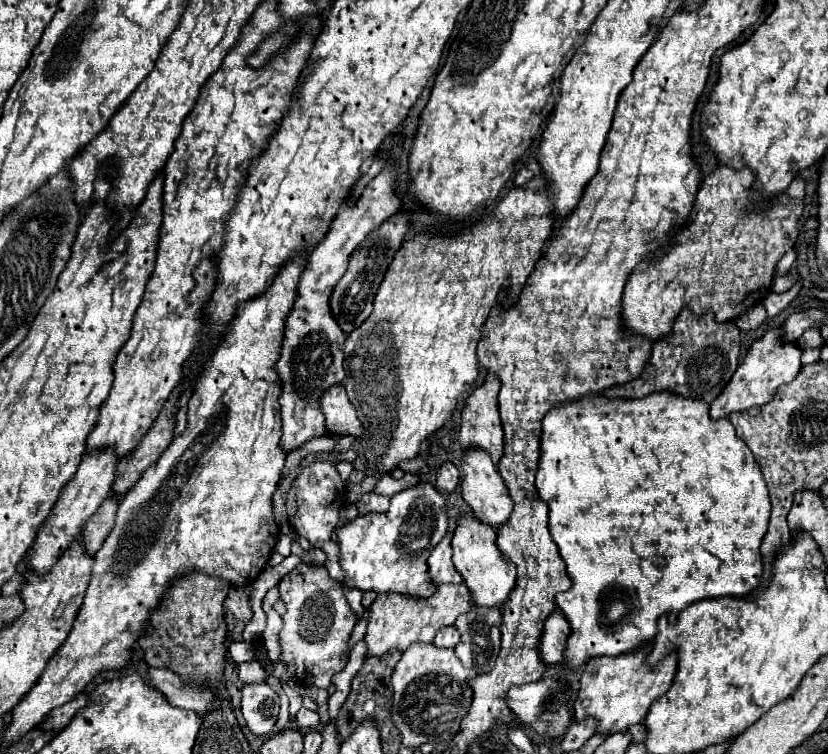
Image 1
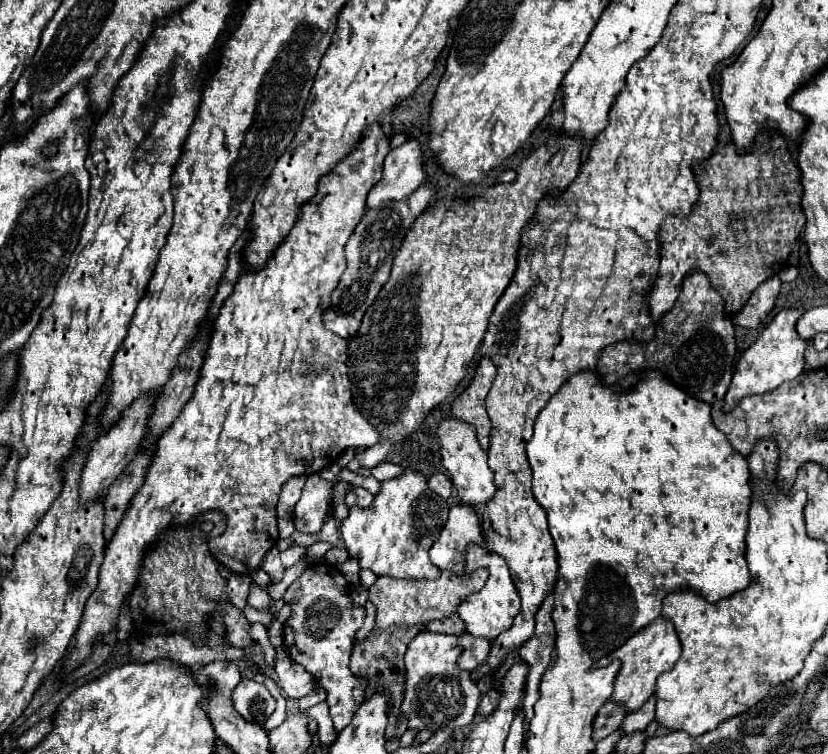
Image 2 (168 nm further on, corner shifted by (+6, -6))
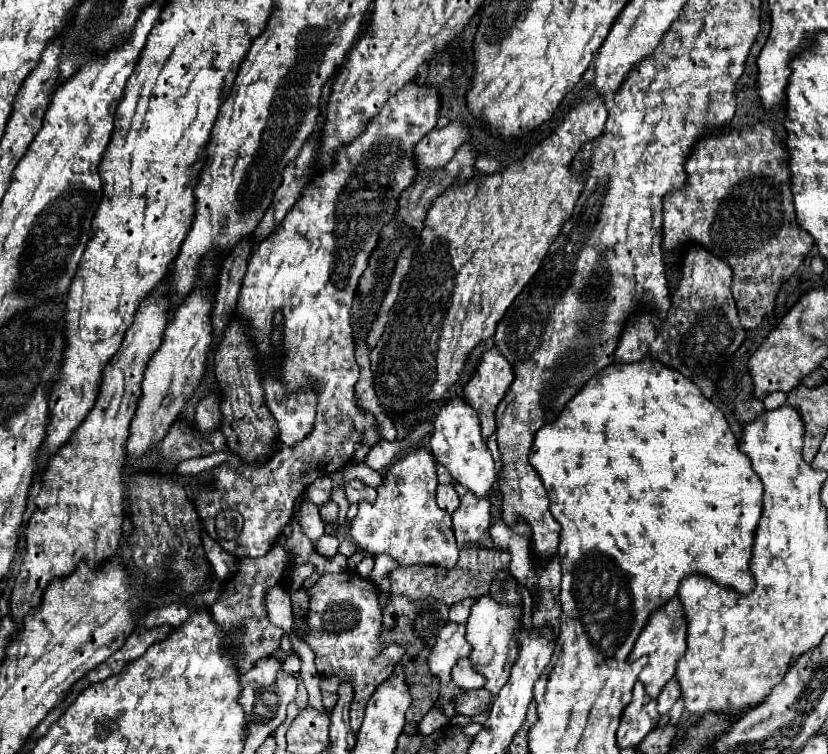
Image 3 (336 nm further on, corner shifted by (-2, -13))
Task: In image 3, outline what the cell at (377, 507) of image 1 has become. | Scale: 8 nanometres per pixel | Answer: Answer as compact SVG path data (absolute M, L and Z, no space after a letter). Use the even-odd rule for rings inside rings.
M358 479L348 481L346 487L344 487L344 491L346 491L346 499L348 499L350 503L360 503L360 501L370 501L370 503L374 503L374 499L376 499L376 489L368 487L366 483L362 483L362 481L358 481Z

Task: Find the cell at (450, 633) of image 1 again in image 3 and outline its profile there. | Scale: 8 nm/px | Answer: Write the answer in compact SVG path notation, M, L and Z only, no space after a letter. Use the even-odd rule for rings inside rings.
M464 599L464 601L460 601L460 603L456 603L456 605L452 605L450 607L450 613L448 613L448 621L450 623L466 623L466 619L468 619L468 613L470 613L470 605L474 603L474 599Z

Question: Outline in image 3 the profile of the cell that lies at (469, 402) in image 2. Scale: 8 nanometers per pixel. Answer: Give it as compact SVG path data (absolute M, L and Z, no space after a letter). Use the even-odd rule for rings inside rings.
M490 349L482 355L482 361L464 387L464 401L478 409L478 417L482 423L482 437L488 439L494 431L494 409L500 403L500 399L506 395L506 389L514 381L514 371L510 369L510 363L504 361L504 357L498 353L498 349Z

